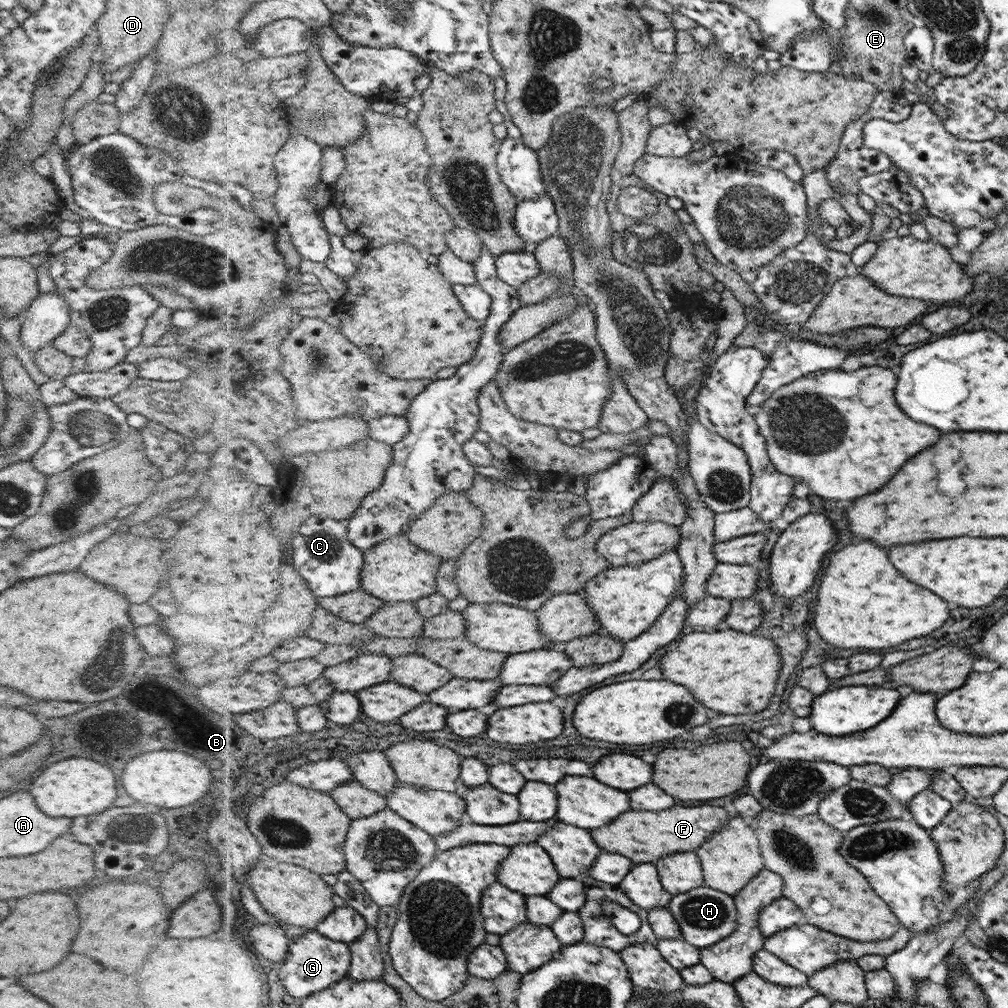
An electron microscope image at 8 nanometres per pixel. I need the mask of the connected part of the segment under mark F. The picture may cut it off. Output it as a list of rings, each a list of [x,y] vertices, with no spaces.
[[[702,805],[694,808],[670,808],[662,812],[624,812],[608,826],[589,829],[594,842],[603,852],[625,855],[636,863],[654,863],[659,858],[700,848],[730,820],[728,810],[720,806]]]

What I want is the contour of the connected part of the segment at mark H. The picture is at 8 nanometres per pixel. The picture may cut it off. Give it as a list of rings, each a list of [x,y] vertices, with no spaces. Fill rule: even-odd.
[[[699,887],[688,892],[673,895],[667,909],[672,911],[674,918],[681,927],[682,939],[696,948],[703,949],[716,945],[737,930],[738,911],[733,897],[712,887]]]

